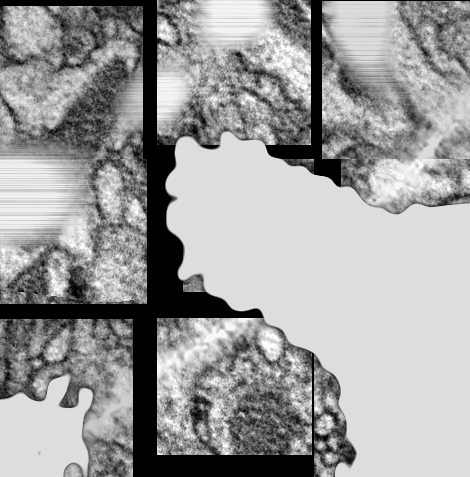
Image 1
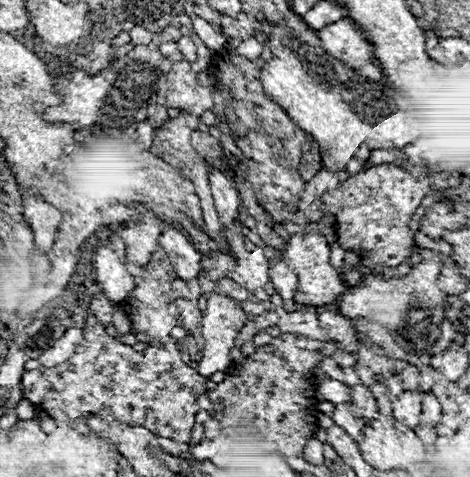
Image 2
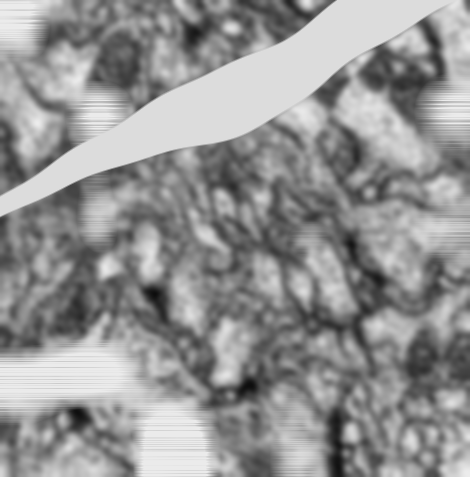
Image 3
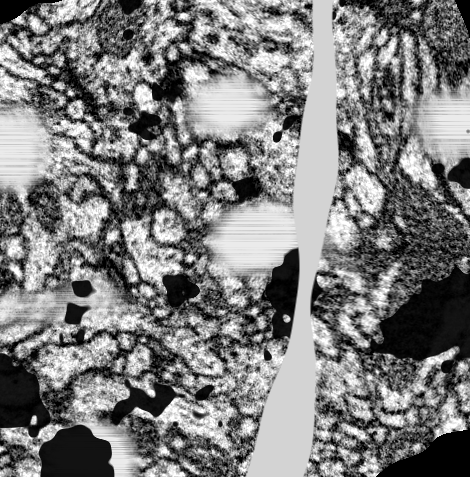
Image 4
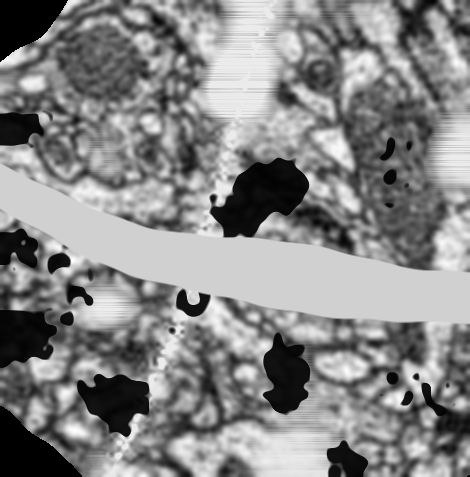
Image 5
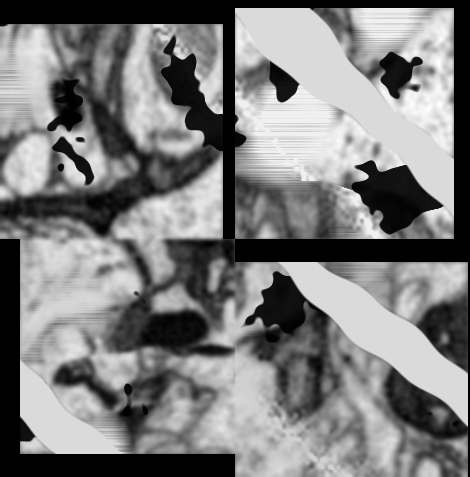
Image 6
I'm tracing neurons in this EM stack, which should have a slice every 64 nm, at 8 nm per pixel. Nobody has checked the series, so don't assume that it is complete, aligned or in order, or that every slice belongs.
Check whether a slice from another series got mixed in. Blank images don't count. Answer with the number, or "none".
6

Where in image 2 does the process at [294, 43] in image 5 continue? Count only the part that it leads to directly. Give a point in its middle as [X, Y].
[64, 348]

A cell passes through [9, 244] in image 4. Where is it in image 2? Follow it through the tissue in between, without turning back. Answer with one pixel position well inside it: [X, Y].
[452, 282]

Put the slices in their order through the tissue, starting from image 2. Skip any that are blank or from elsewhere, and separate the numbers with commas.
2, 3, 4, 1, 5

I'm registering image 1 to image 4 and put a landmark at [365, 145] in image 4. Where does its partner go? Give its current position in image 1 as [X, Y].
[57, 280]

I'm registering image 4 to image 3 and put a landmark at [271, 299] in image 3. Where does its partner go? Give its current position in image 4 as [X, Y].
[189, 189]

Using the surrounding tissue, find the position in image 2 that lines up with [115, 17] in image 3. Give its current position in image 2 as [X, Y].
[134, 45]

